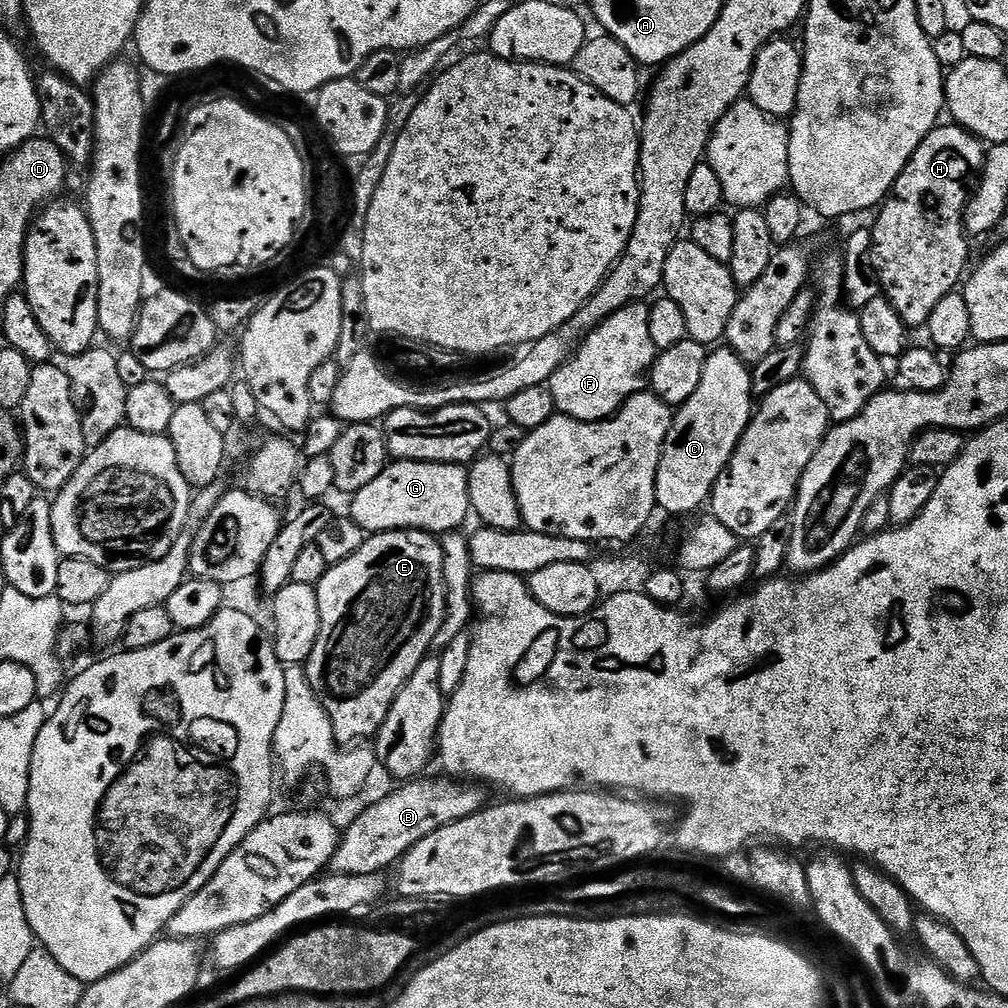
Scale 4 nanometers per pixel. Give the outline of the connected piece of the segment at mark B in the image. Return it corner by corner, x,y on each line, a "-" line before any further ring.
416,778
411,782
399,785
397,792
381,798
377,804
369,806
365,812
360,812
352,820
352,825
343,829
338,850
334,850
334,858
330,865
331,871
338,876
357,876
358,874
384,874
393,866
400,863
400,859
410,851
415,844
422,842
426,834
434,834
442,826
458,822
467,816
473,816
485,807
485,789
476,782
461,782
456,778
443,778
444,780
424,780

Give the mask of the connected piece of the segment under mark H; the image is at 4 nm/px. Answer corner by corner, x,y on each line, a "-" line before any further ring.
941,123
930,134
926,134
918,150
914,150
910,162
875,213
876,225
871,225
870,228
874,270
878,274
882,295
890,302
890,306
894,306
900,321
910,330
923,329
934,306
938,306
938,302
942,302
946,294
957,291
969,271
970,237
964,230
964,207
968,204
969,195
980,173
984,171
985,151
984,141
959,124

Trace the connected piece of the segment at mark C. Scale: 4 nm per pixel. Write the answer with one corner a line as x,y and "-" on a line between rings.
716,346
702,366
702,382
685,404
673,415
670,434
656,475
656,503
667,510
669,517
696,512
709,503
722,470
730,462
742,434
754,415
752,373
738,354
727,346

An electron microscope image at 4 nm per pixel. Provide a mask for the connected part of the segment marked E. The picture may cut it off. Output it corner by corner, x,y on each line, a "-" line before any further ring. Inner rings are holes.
377,532
369,535
364,545
350,554
350,558
331,565
320,583
315,585
320,630
306,671
310,686
324,703
328,717
336,727
336,738
341,745
368,742
379,733
380,725
390,714
394,698
398,698
410,674
414,674
425,656
432,652
434,634
438,634
446,618
443,562
442,546
431,532

